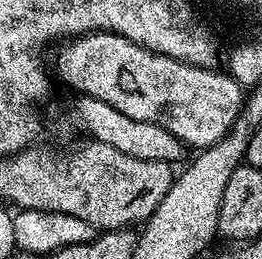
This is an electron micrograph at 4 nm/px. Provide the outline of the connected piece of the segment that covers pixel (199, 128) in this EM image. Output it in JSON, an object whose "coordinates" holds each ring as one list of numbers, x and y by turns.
{"coordinates":[[93,32,73,39,61,48,64,49,56,56,56,72,54,68,57,81,60,79,62,83,69,84,76,94,92,96,114,106,114,110,126,114,126,118,152,122,170,130,174,138,192,150,210,148,227,136,244,107,245,89,227,71,195,68,193,64,184,64,180,60,146,50,141,44,130,42,125,36,113,32]]}

